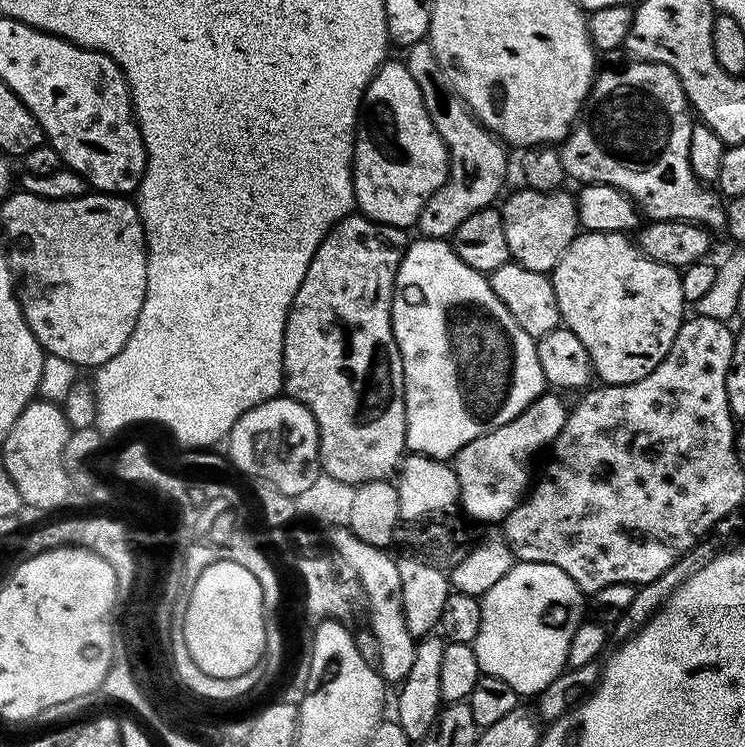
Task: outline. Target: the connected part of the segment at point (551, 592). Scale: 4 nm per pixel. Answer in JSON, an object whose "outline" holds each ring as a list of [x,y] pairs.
{"outline":[[[513,563],[506,578],[501,578],[496,585],[490,586],[490,590],[480,600],[480,605],[482,627],[478,630],[474,647],[483,675],[502,678],[502,682],[506,682],[516,691],[517,697],[534,698],[568,668],[570,642],[578,630],[580,621],[586,616],[585,593],[580,591],[570,574],[558,570],[558,566],[553,564]]]}

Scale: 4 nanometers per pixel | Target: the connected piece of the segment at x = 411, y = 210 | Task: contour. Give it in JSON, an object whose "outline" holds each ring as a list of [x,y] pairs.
{"outline":[[[385,59],[384,64],[374,74],[370,86],[366,86],[364,91],[364,100],[360,104],[360,119],[356,122],[356,145],[352,151],[352,185],[356,195],[356,208],[369,220],[377,220],[380,224],[389,224],[395,228],[411,229],[419,221],[422,214],[422,206],[436,191],[441,188],[448,177],[448,148],[442,142],[438,130],[434,130],[434,122],[430,122],[430,114],[426,114],[426,106],[422,102],[422,90],[418,90],[418,82],[414,82],[414,77],[410,75],[407,63],[403,59],[392,60]]]}

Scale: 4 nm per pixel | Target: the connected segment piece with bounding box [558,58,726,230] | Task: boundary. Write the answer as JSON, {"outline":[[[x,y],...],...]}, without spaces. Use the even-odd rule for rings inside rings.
{"outline":[[[625,59],[609,68],[601,67],[592,79],[588,99],[568,137],[558,148],[565,177],[569,181],[605,184],[622,190],[648,220],[695,220],[709,230],[723,229],[726,221],[721,197],[705,187],[694,170],[690,170],[690,134],[694,116],[678,74],[668,65]]]}

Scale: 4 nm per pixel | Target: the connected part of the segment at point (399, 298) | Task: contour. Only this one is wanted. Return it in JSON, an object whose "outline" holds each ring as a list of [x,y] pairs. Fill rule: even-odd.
{"outline":[[[416,238],[404,249],[404,257],[398,266],[396,289],[392,299],[392,329],[402,358],[406,438],[408,447],[413,453],[421,456],[433,456],[436,460],[445,462],[451,461],[460,455],[467,444],[474,442],[487,432],[493,432],[498,426],[506,426],[506,422],[518,418],[518,414],[522,414],[522,410],[526,410],[526,406],[533,404],[539,396],[545,395],[546,381],[542,374],[542,366],[538,363],[536,340],[530,334],[526,334],[526,330],[522,330],[522,326],[518,326],[518,322],[514,322],[514,318],[510,318],[510,310],[506,310],[506,306],[498,298],[498,294],[494,294],[487,275],[466,266],[466,262],[462,262],[462,258],[458,258],[458,254],[447,239]]]}

